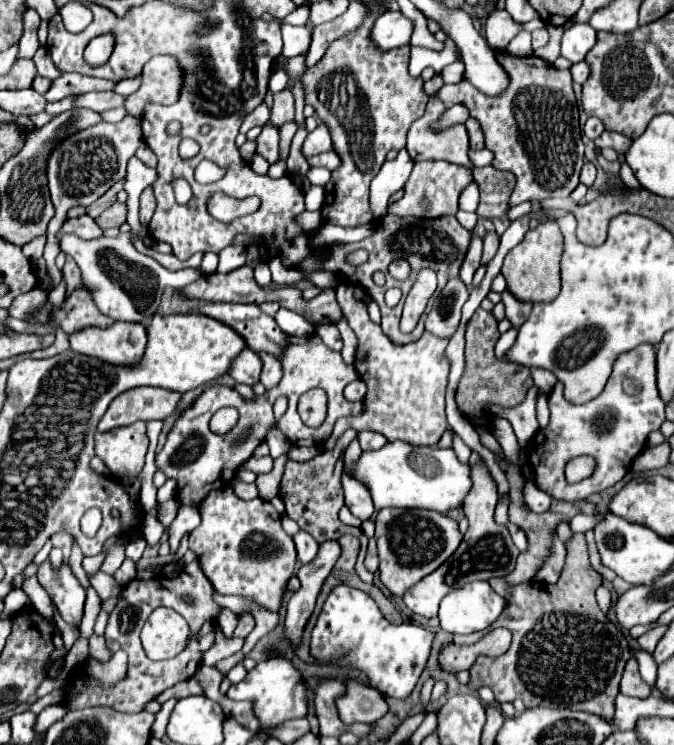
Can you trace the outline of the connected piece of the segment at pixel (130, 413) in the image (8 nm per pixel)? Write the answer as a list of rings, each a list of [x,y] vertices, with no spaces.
[[[157,387],[129,389],[109,405],[107,413],[99,423],[99,431],[125,427],[135,421],[165,419],[175,411],[179,399],[181,399],[179,393],[167,389],[157,389]]]

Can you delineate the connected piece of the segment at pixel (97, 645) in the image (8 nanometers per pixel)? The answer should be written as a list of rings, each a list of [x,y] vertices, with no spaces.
[[[91,635],[89,637],[89,655],[91,657],[97,657],[97,659],[101,659],[101,661],[107,661],[111,655],[109,655],[109,651],[107,651],[107,647],[105,647],[105,639],[103,639],[103,635]]]

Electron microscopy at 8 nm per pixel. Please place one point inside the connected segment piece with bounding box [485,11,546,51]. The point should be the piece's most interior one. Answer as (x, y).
(499, 28)

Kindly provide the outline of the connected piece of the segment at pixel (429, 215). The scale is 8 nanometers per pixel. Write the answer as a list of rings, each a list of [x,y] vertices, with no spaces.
[[[421,161],[415,163],[411,177],[405,183],[405,195],[387,207],[387,213],[399,217],[421,217],[421,219],[441,219],[455,215],[459,211],[459,195],[473,181],[471,169],[447,161]]]

